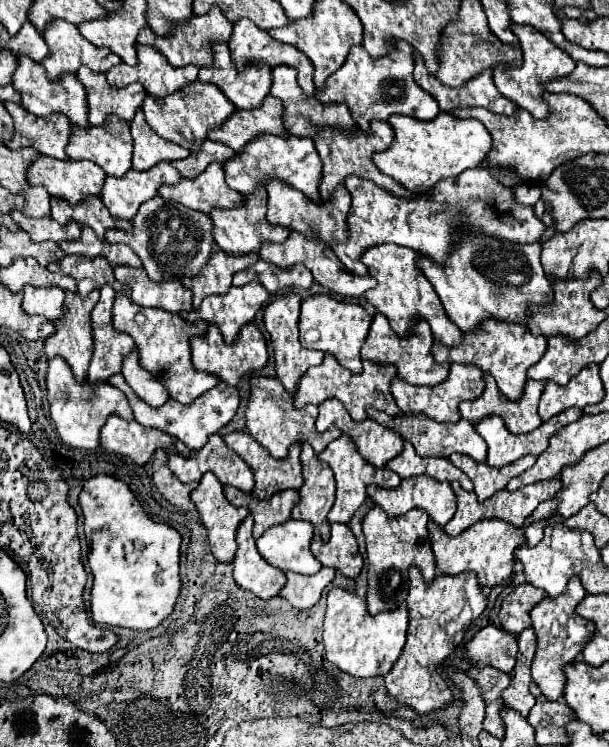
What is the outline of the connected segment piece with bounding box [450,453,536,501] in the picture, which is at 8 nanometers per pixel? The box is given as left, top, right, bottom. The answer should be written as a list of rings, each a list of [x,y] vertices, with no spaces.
[[[454,453],[450,461],[470,477],[470,481],[474,483],[474,493],[478,495],[478,501],[486,501],[496,491],[502,491],[512,477],[518,477],[526,469],[530,469],[536,463],[536,457],[526,455],[500,469],[490,467],[488,463],[476,463],[468,455],[460,455],[460,453]]]

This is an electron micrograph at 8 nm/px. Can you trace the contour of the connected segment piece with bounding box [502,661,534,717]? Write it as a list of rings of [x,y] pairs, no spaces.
[[[516,661],[514,675],[512,675],[512,683],[510,683],[510,687],[502,693],[502,699],[504,699],[506,707],[522,713],[524,717],[528,717],[530,707],[532,707],[532,701],[522,701],[522,703],[518,703],[518,697],[534,697],[534,695],[530,693],[530,683],[532,683],[530,665],[532,665],[532,661]]]

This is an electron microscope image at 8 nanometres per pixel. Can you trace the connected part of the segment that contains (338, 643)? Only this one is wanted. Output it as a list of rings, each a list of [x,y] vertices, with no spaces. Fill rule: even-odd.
[[[334,587],[328,593],[328,609],[326,609],[324,633],[322,633],[324,647],[326,647],[326,657],[340,671],[344,671],[348,675],[354,675],[354,677],[384,677],[386,673],[390,673],[390,669],[394,667],[394,661],[402,653],[402,645],[406,643],[406,629],[408,629],[408,611],[406,609],[396,609],[396,611],[388,611],[388,613],[370,615],[368,609],[366,609],[366,601],[360,599],[358,595],[354,595],[350,591],[344,591],[340,587]]]

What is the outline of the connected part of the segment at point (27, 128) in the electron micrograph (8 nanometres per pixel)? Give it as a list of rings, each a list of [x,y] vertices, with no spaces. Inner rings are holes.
[[[4,103],[4,107],[12,115],[16,127],[16,133],[8,143],[10,149],[34,147],[42,155],[54,159],[66,159],[64,149],[72,137],[72,125],[64,115],[52,115],[48,119],[42,119],[34,117],[32,113],[26,113],[26,109],[14,103]]]

